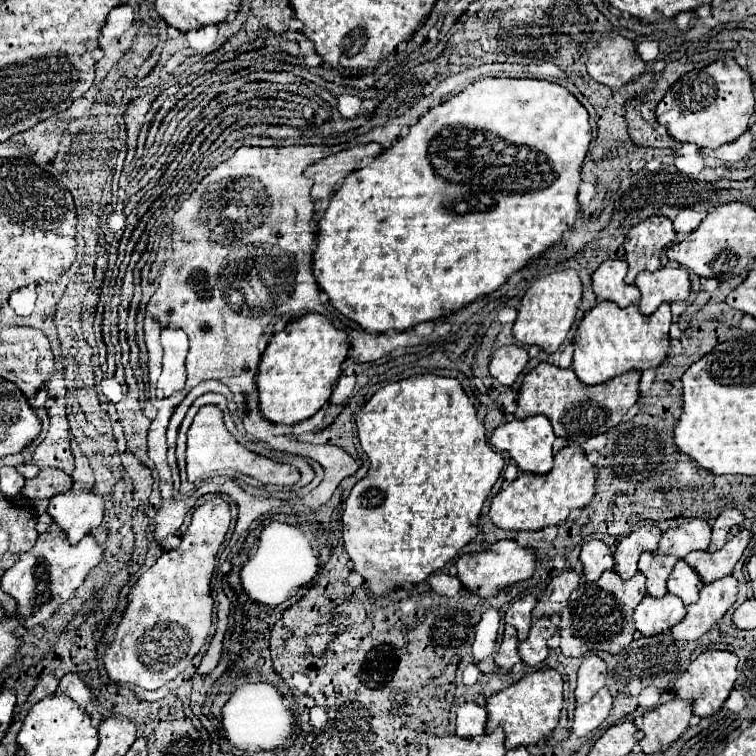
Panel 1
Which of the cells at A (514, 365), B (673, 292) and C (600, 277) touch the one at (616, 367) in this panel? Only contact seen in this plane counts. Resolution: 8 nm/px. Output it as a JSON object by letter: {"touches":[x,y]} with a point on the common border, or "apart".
{"A":"apart","B":{"touches":[653,312]},"C":{"touches":[617,304]}}

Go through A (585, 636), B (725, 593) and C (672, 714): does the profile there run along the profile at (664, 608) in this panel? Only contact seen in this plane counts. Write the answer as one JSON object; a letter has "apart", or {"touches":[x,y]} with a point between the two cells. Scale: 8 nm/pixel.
{"A":{"touches":[634,609]},"B":{"touches":[682,619]},"C":"apart"}

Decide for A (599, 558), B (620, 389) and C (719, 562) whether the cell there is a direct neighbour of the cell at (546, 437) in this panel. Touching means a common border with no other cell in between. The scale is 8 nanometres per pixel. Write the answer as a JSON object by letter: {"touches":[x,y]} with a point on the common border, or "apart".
{"A":"apart","B":{"touches":[544,416]},"C":"apart"}

